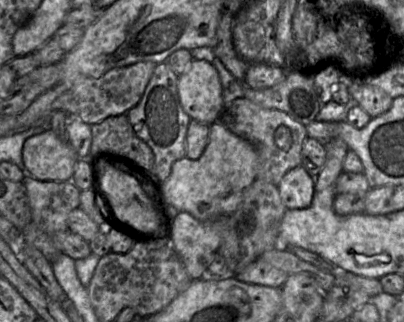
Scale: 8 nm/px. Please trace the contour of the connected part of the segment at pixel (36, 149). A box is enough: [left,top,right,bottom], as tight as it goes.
[22,129,78,181]

